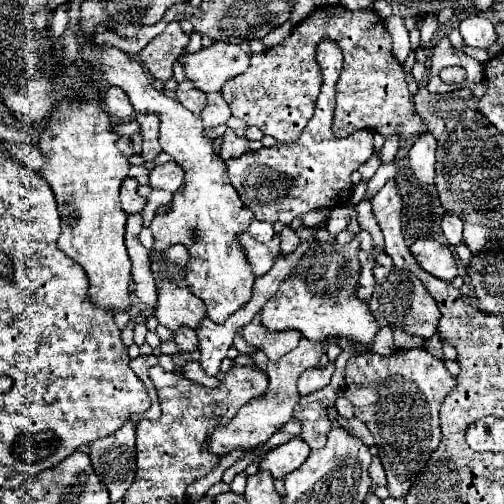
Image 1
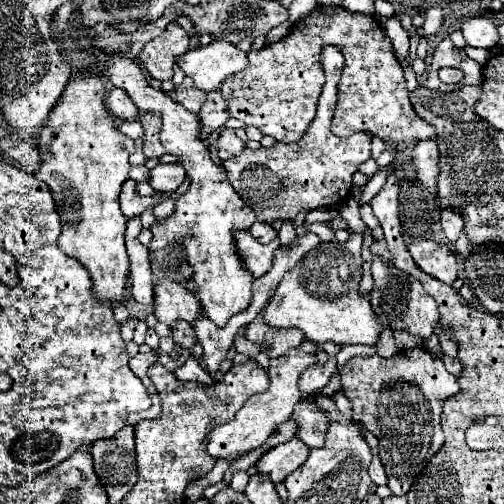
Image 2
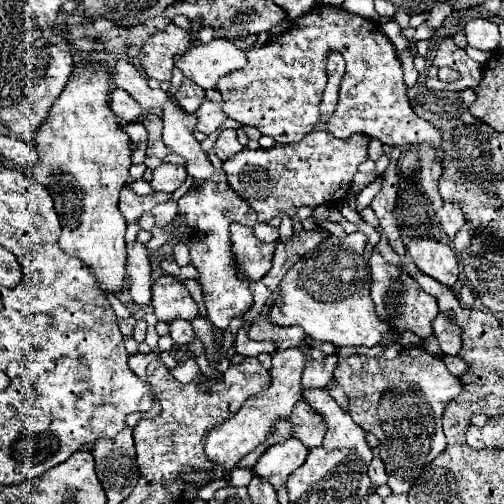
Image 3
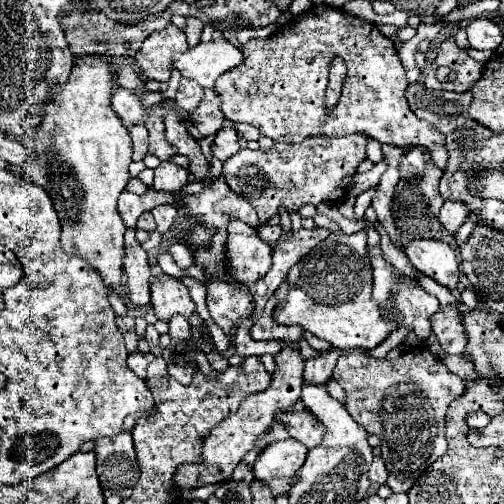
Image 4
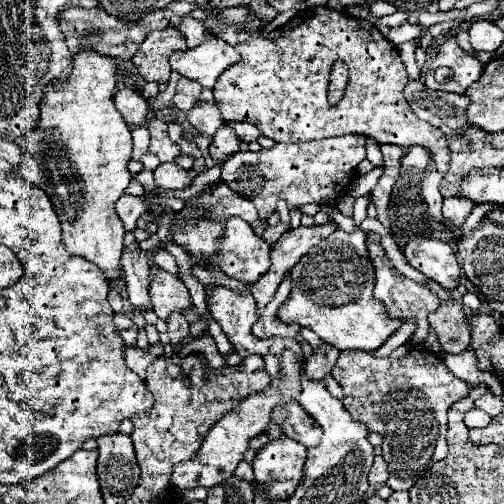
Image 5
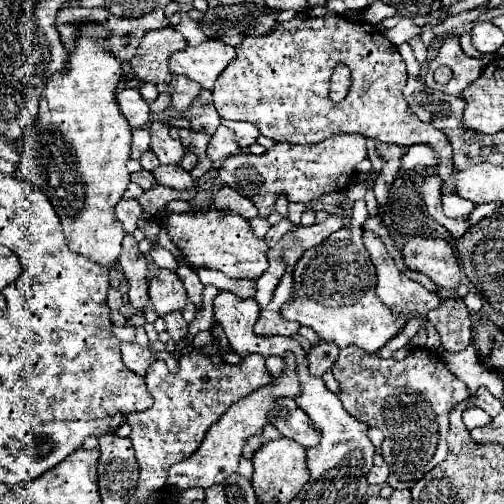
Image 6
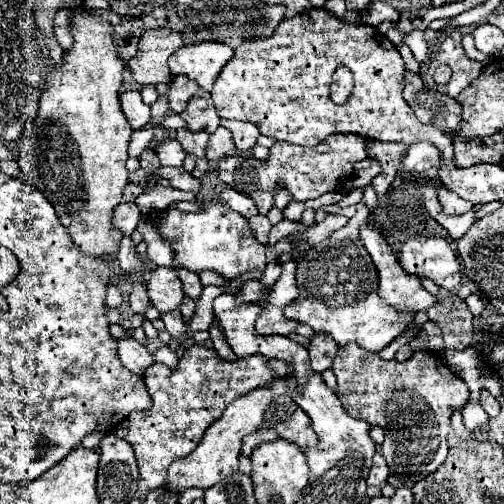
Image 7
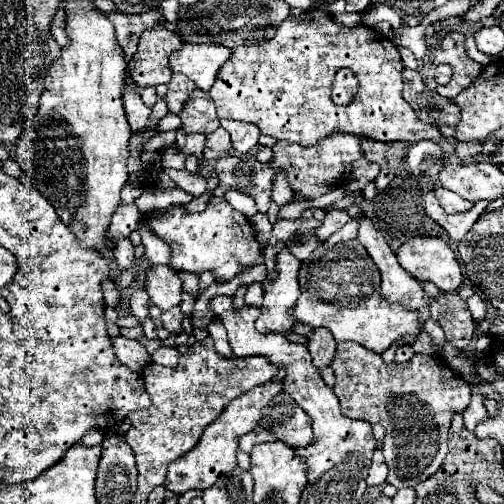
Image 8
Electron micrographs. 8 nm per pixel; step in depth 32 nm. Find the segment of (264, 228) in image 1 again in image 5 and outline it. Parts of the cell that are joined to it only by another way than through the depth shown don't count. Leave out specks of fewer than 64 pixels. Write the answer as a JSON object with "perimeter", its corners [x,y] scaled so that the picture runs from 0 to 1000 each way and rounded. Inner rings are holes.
{"perimeter":[[[556,440],[552,448],[532,448],[520,472],[524,472],[532,484],[548,484],[548,480],[552,480],[552,472],[556,472],[563,460],[571,460],[571,456],[575,456],[575,444]]]}

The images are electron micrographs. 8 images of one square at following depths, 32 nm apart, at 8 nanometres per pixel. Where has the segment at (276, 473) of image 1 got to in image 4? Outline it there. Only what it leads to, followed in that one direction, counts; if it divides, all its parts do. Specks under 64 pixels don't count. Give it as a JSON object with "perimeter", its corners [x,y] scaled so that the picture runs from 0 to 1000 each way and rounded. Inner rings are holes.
{"perimeter":[[[579,869],[540,877],[512,901],[504,917],[508,952],[528,956],[544,988],[556,980],[575,980],[579,956],[607,913],[607,897],[611,893],[603,889],[603,881]]]}

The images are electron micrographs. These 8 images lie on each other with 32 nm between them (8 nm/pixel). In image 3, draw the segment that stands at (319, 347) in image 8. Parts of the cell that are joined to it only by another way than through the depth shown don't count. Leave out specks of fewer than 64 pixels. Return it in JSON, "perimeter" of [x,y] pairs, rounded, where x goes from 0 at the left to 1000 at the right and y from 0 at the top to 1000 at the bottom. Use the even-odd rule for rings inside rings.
{"perimeter":[[[671,698],[647,706],[643,714],[611,714],[603,742],[599,742],[599,766],[603,770],[643,770],[659,754],[667,718],[671,718]]]}

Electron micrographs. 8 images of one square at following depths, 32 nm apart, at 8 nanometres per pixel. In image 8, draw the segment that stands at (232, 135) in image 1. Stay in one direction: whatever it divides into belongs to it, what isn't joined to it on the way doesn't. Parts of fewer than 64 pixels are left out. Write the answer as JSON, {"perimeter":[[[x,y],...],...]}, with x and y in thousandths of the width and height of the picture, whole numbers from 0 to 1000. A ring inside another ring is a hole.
{"perimeter":[[[433,254],[429,262],[409,270],[409,286],[405,286],[405,313],[409,317],[433,317],[437,310],[452,306],[452,298],[460,294],[456,278],[452,278],[452,262],[444,262],[444,254]]]}

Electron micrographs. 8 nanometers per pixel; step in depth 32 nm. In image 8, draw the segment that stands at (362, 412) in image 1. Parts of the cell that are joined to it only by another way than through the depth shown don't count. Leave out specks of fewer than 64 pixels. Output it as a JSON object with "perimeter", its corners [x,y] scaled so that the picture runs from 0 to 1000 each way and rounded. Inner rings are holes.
{"perimeter":[[[671,679],[655,726],[667,742],[663,782],[675,794],[679,821],[766,849],[758,889],[774,929],[766,956],[810,968],[857,944],[881,917],[897,825],[917,821],[933,802],[929,758],[857,706],[825,702],[806,722],[766,722],[754,702],[698,679]]]}

